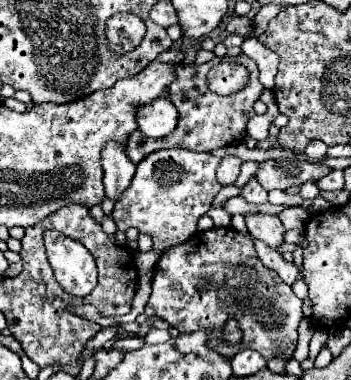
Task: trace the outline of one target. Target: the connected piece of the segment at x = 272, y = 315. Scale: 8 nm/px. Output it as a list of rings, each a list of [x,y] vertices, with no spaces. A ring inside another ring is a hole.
[[[231,226],[197,232],[189,244],[169,248],[155,266],[153,292],[149,298],[155,316],[177,328],[181,334],[205,330],[209,334],[209,346],[225,358],[233,358],[243,348],[253,348],[265,360],[293,356],[297,328],[303,318],[301,304],[303,302],[295,296],[293,288],[283,284],[275,270],[263,266],[255,252],[253,238]],[[239,266],[257,270],[257,278],[249,278],[245,272],[237,270]],[[221,312],[225,312],[227,318],[233,316],[237,324],[245,328],[241,344],[229,346],[221,340]]]

